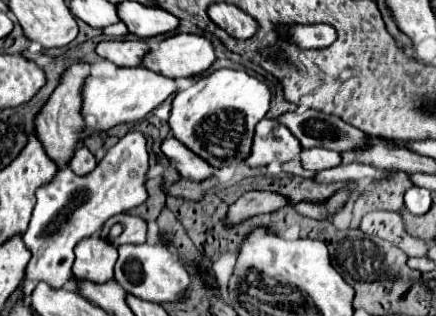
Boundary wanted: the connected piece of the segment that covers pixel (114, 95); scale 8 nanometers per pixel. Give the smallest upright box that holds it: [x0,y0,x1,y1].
[81,66,177,140]

